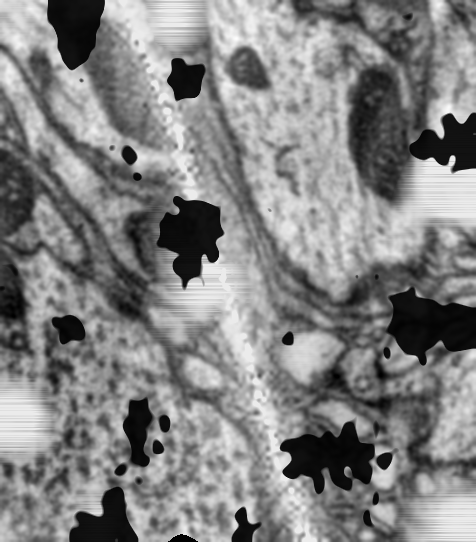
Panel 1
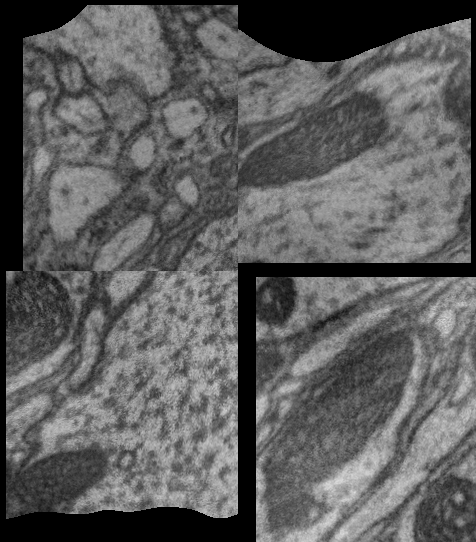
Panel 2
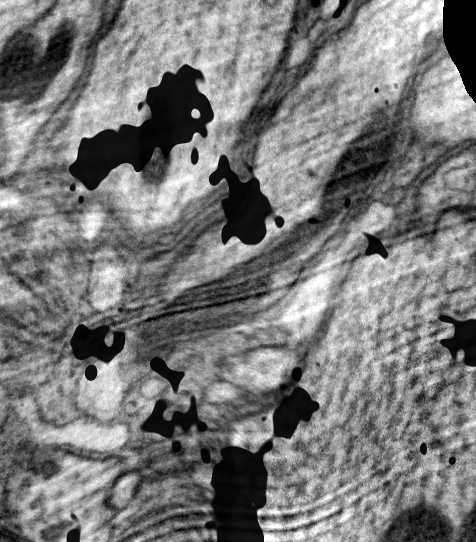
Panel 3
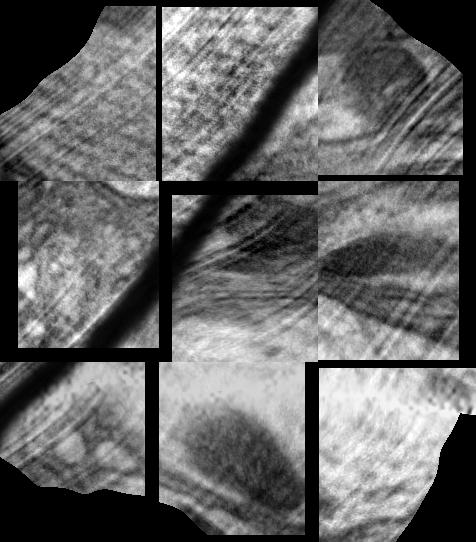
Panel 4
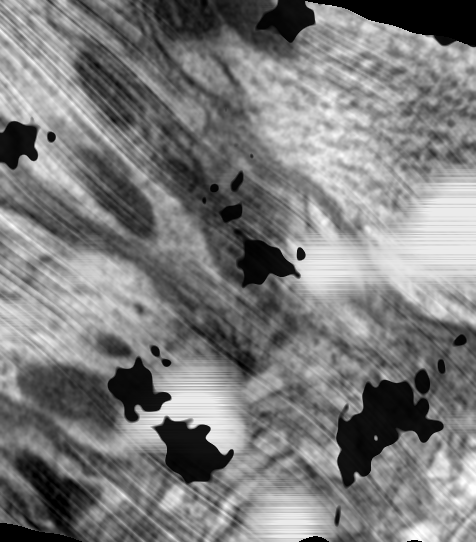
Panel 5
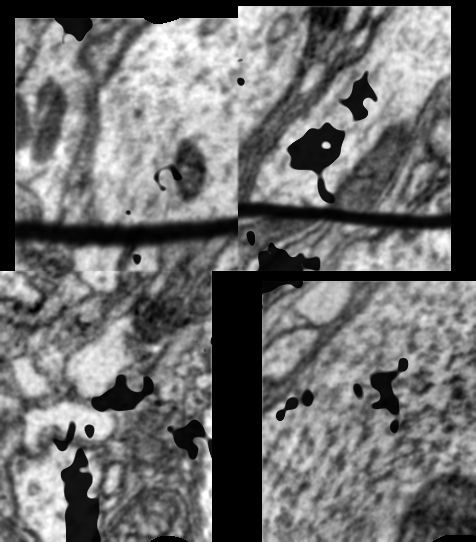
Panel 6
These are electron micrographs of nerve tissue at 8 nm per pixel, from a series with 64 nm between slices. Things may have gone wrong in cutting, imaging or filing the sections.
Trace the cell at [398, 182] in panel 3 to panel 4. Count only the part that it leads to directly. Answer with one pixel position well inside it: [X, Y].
[454, 121]

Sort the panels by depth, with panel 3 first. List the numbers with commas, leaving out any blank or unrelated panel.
3, 6, 5, 4, 1, 2

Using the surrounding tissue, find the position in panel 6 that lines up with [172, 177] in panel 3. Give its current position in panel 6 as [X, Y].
[209, 183]

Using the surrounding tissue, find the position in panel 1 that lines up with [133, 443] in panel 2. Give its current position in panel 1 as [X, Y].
[34, 357]

